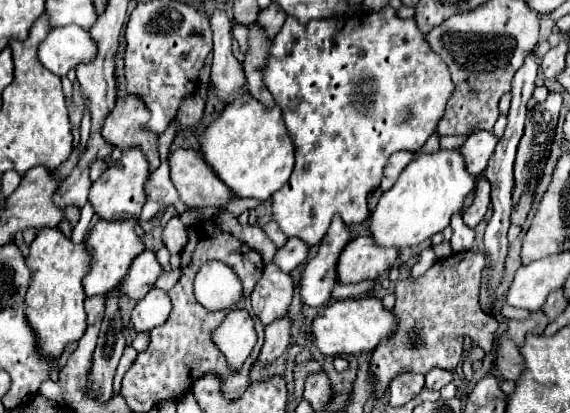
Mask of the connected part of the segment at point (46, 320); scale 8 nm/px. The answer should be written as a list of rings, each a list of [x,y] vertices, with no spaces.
[[[42,228],[38,230],[36,240],[30,244],[26,264],[32,270],[32,280],[24,298],[24,314],[38,338],[40,354],[44,358],[60,360],[64,348],[72,342],[78,342],[86,330],[86,294],[82,288],[82,278],[88,270],[88,250],[84,244],[72,244],[72,240],[60,234],[58,228]]]

